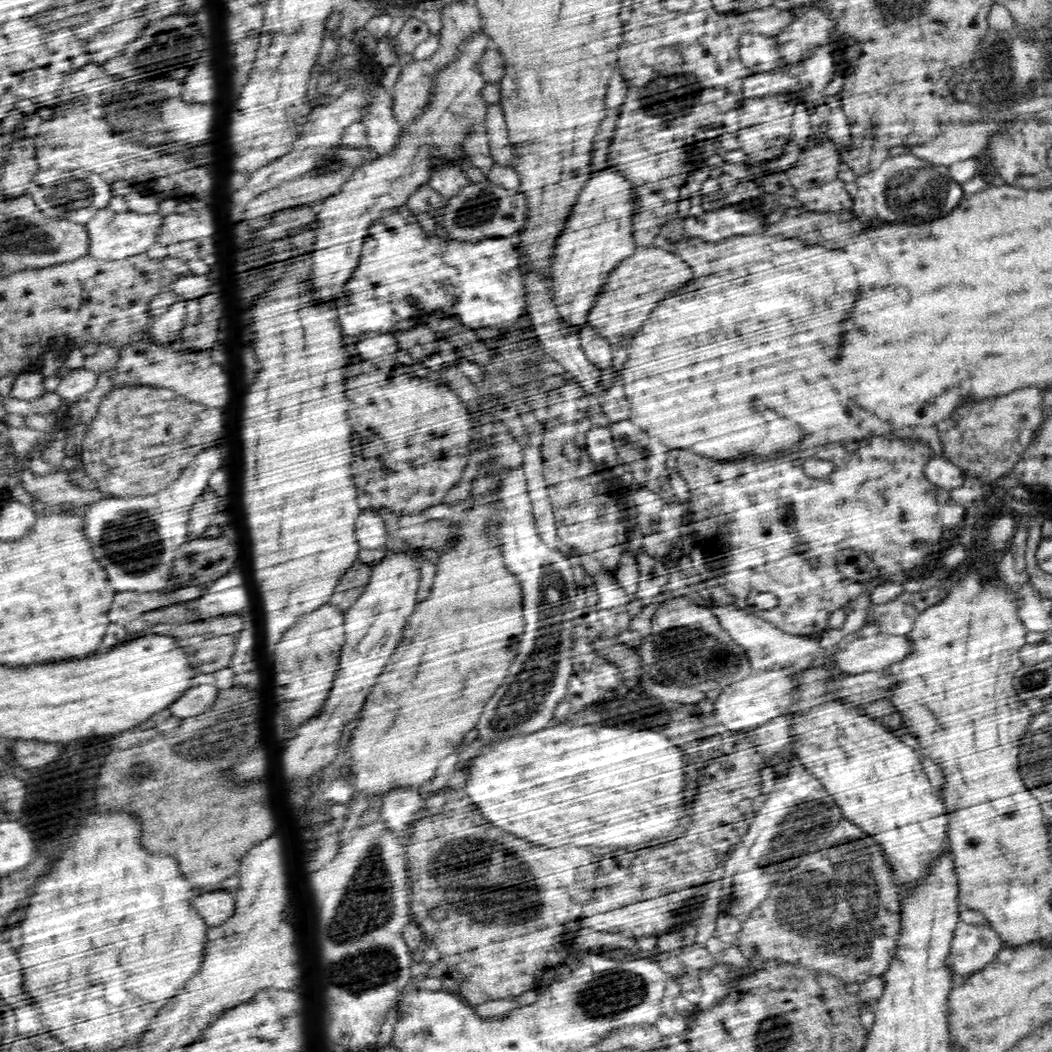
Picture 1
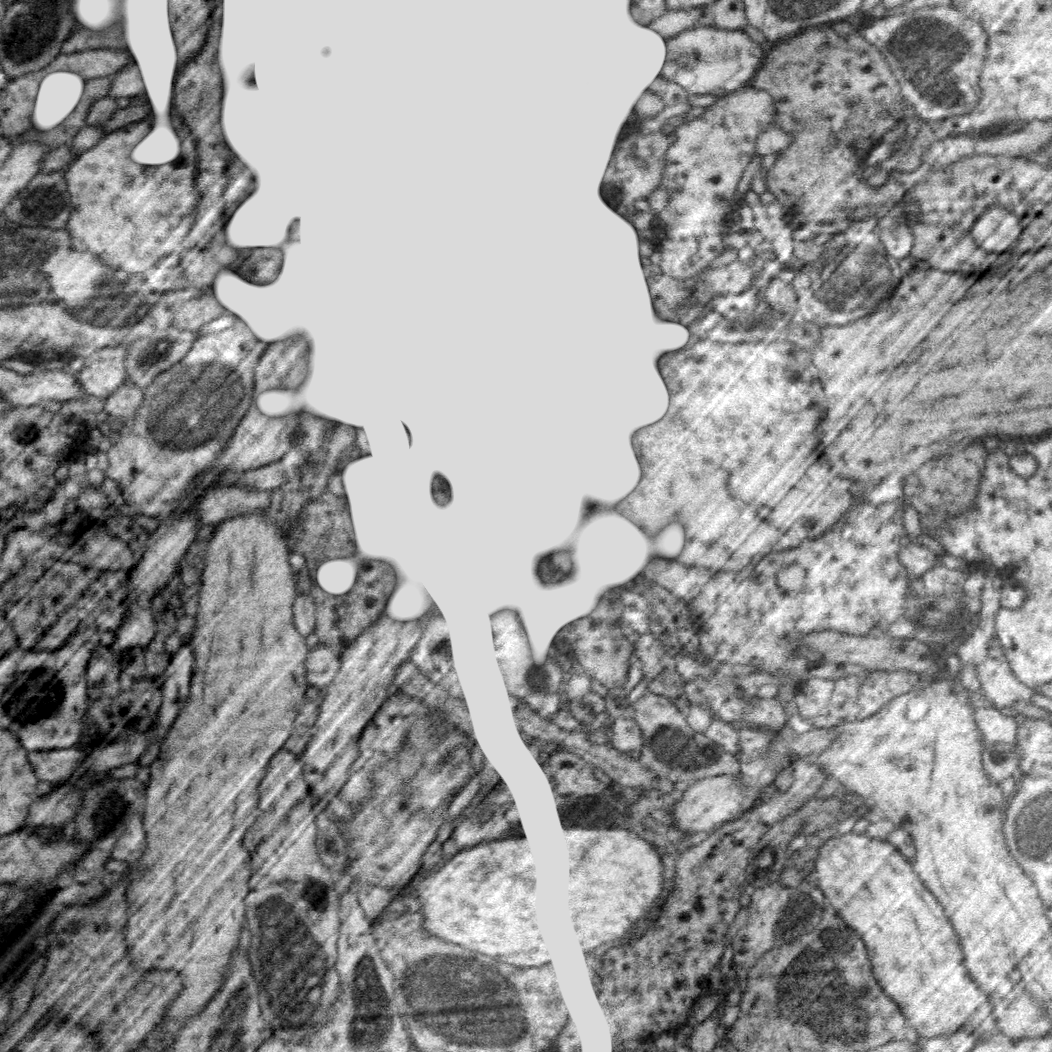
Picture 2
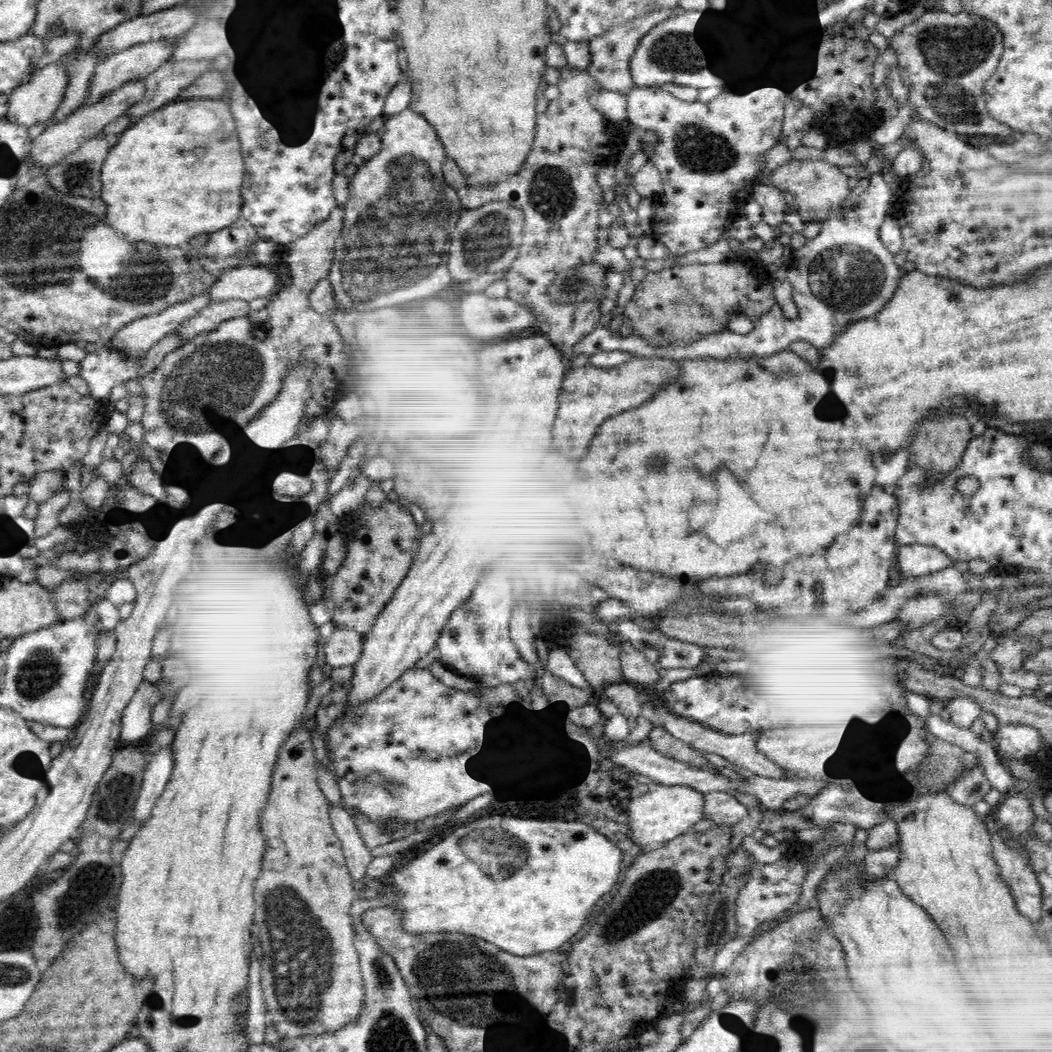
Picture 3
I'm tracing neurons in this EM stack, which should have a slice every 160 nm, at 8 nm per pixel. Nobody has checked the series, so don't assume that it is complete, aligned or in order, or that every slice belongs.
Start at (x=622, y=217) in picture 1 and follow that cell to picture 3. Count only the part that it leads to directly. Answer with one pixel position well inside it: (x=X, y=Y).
(x=521, y=377)

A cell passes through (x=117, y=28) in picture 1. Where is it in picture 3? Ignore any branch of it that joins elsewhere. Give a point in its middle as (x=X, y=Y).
(x=63, y=138)

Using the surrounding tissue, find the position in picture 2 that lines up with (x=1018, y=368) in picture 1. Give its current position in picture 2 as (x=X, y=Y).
(x=963, y=441)

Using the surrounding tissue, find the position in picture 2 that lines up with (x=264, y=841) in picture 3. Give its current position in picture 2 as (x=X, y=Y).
(x=254, y=863)

